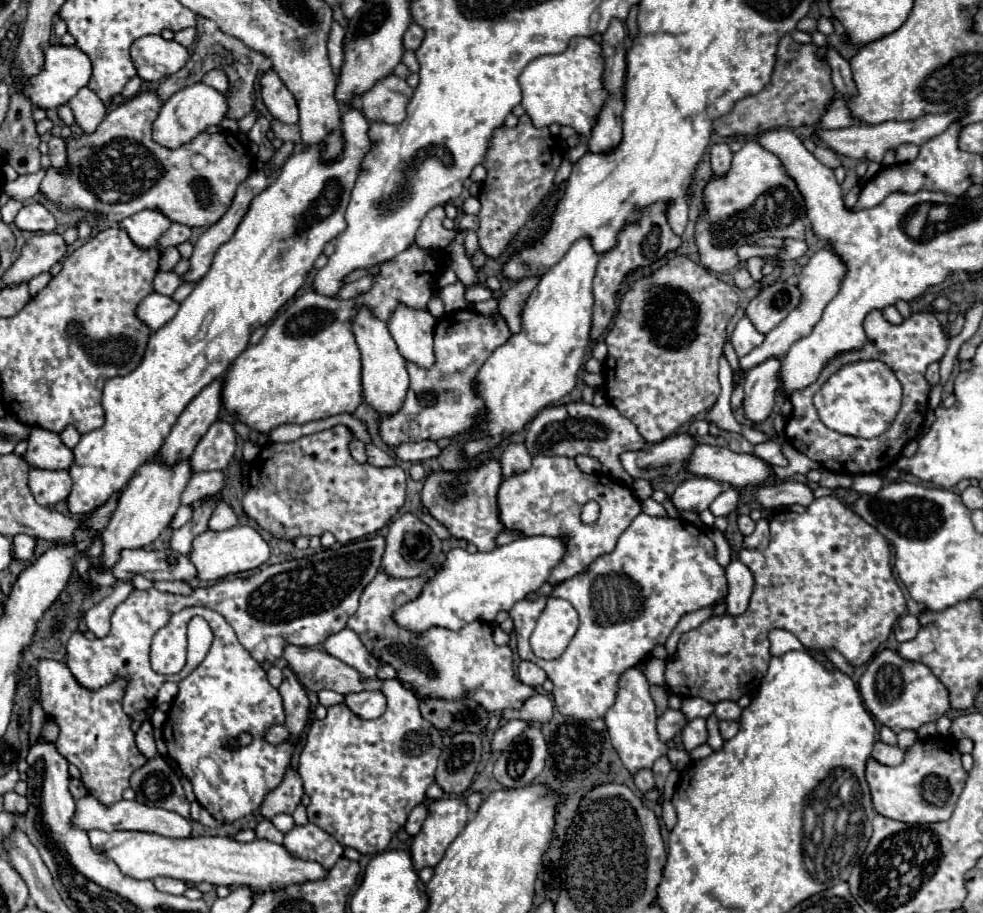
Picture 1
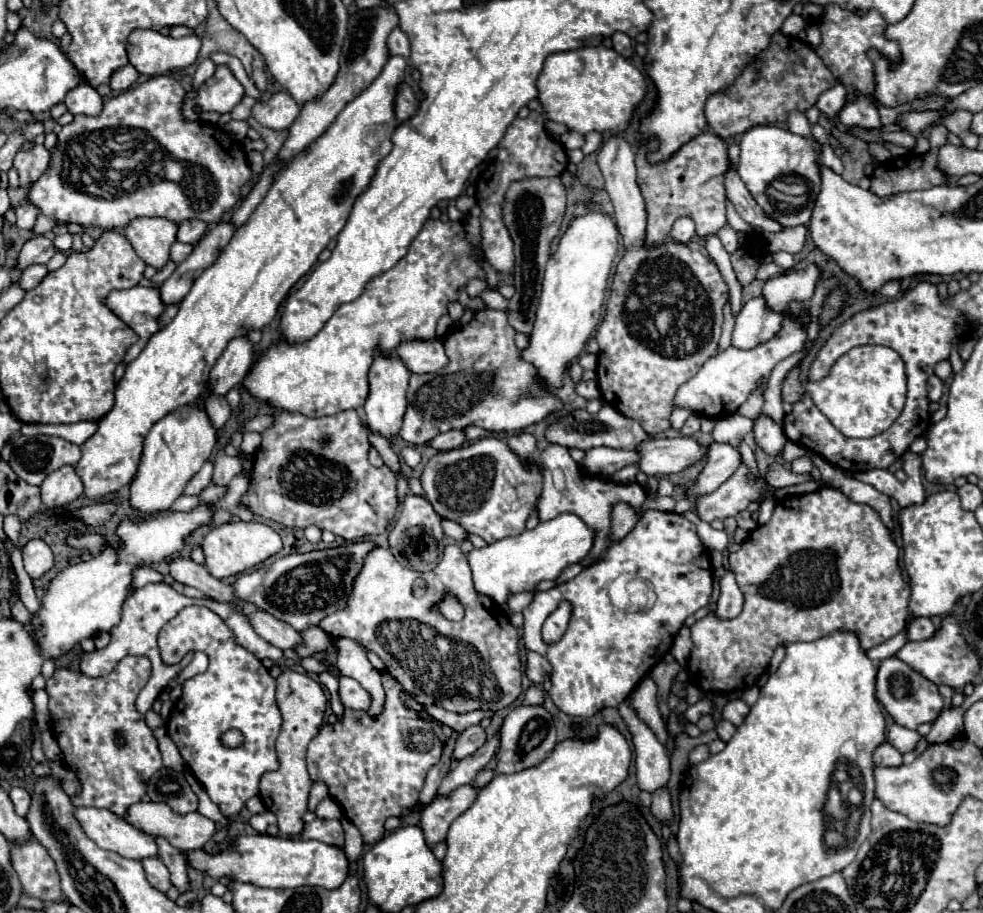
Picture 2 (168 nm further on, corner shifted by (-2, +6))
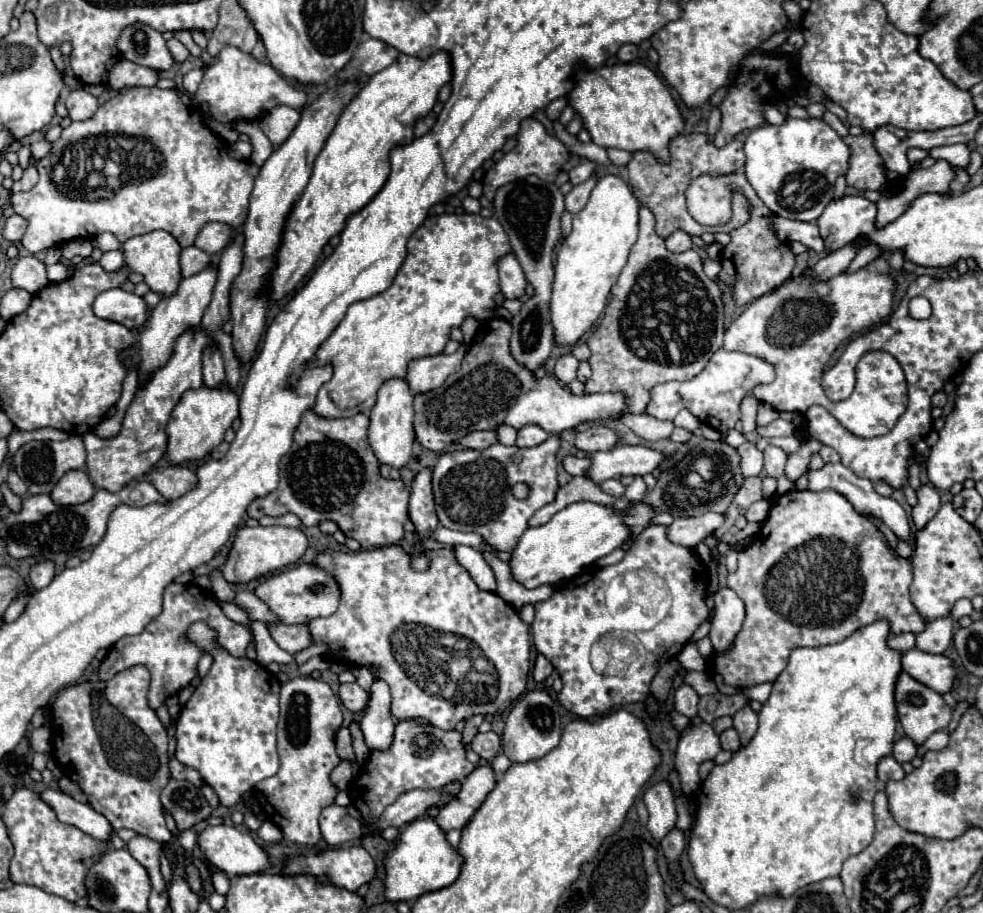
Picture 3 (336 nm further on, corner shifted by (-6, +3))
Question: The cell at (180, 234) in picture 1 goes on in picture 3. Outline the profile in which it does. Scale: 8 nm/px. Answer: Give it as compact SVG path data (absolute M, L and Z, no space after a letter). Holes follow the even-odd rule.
M207 223L199 231L199 235L195 239L195 247L203 249L205 253L211 255L211 253L221 251L229 243L229 239L231 239L231 227L227 227L223 223Z

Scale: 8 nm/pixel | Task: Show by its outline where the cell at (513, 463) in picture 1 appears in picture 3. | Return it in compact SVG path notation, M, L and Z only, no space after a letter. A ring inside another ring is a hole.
M527 425L517 431L517 447L535 447L549 439L549 433L545 433L537 425Z

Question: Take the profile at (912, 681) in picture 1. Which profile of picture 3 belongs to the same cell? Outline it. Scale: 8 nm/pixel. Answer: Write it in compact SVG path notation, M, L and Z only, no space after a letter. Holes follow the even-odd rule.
M905 671L899 673L895 683L895 705L905 735L917 745L921 745L931 733L945 729L953 713L943 701L943 695L915 681Z

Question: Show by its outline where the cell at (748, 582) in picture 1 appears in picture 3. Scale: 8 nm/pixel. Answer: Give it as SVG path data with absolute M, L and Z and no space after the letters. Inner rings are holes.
M729 587L719 589L715 593L715 617L709 633L715 651L725 651L731 647L737 631L743 625L743 619L745 619L745 605L741 597Z

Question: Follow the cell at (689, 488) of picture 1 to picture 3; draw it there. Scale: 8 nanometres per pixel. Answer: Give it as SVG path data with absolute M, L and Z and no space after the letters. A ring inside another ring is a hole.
M743 443L741 447L737 447L737 453L741 457L739 467L743 477L751 477L751 475L759 475L763 469L763 453L755 449L753 443Z

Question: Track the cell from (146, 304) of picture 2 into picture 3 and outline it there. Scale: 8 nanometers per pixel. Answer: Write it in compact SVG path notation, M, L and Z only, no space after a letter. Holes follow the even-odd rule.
M109 289L99 293L93 303L93 311L97 317L117 321L131 331L143 331L151 315L151 309L143 297L123 289Z

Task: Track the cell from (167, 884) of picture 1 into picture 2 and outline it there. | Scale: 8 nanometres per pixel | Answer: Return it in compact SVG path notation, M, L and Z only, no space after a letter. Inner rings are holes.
M143 858L141 860L147 880L149 884L159 890L159 892L167 892L171 888L171 880L169 880L169 870L163 866L163 862L159 862L159 858Z

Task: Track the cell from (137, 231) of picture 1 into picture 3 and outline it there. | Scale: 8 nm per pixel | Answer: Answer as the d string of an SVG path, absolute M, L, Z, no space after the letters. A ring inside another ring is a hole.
M151 231L145 235L131 237L129 241L123 243L123 253L125 253L125 263L131 267L131 271L137 271L145 277L145 283L151 287L151 291L171 295L177 289L177 283L181 279L181 269L179 269L179 253L181 245L171 237L167 231Z

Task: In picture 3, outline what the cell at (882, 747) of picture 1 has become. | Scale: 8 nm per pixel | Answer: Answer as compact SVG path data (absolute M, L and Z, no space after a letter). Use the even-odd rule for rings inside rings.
M887 755L887 757L883 757L883 759L879 761L879 765L877 765L877 775L879 775L881 781L889 781L889 779L899 781L899 779L905 777L905 771L903 771L901 763L895 761L893 755Z

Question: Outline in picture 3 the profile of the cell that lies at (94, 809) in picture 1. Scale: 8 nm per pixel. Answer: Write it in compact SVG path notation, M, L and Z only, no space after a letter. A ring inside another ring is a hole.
M215 825L197 833L197 845L217 869L233 875L251 875L269 867L267 853L251 839L251 835L235 827Z

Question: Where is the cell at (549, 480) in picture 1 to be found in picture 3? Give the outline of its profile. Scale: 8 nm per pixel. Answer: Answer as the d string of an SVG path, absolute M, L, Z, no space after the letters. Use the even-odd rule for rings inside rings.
M637 477L637 479L635 479L635 481L625 489L625 499L641 501L641 499L645 497L645 493L647 493L647 487L645 487L643 479L641 479L641 477Z

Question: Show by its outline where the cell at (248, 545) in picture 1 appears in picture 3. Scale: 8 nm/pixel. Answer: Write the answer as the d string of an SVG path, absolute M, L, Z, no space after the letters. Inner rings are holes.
M239 527L235 531L235 539L233 539L233 547L227 555L225 565L221 567L223 577L229 583L247 583L251 579L257 579L269 571L275 571L283 565L295 563L299 561L299 557L305 553L307 549L307 539L303 535L301 529L291 529L291 527Z

